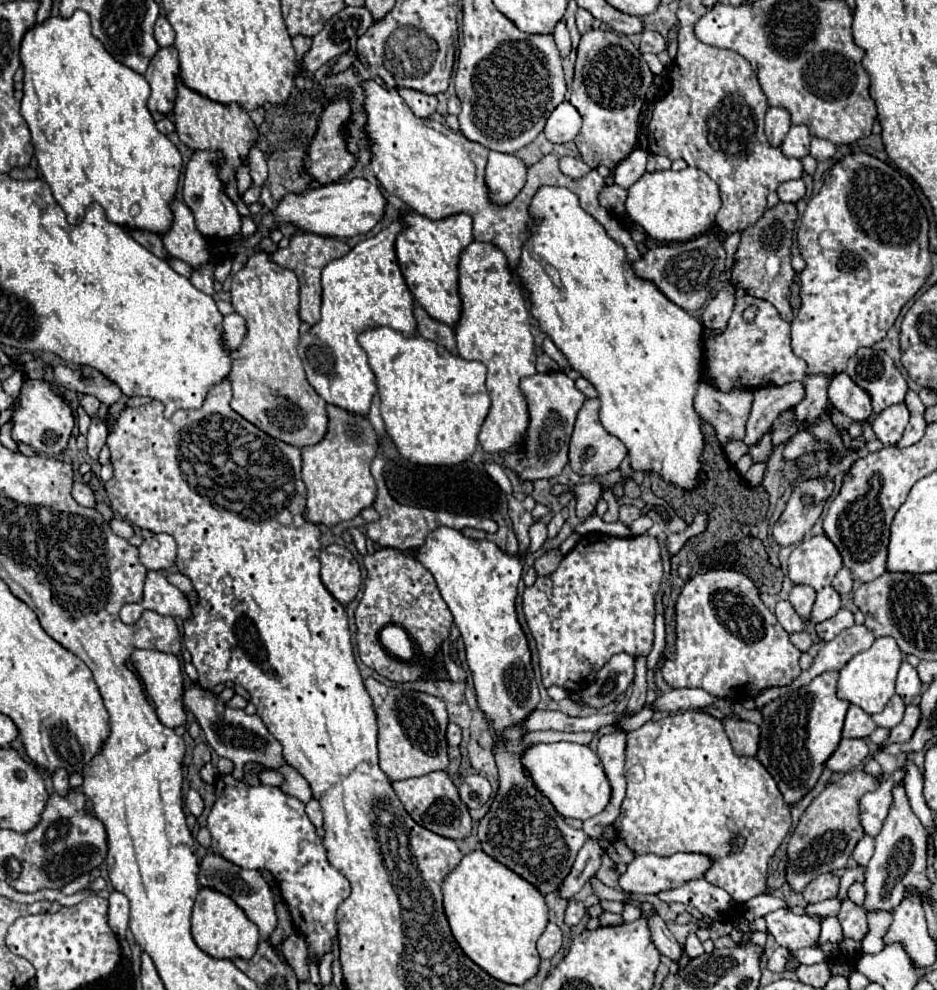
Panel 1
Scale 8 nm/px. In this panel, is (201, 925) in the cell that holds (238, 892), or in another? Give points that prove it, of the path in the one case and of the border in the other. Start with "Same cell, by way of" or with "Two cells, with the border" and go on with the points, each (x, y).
Two cells, with the border (201, 888), (218, 891), (218, 893), (230, 897), (244, 911), (246, 917), (256, 924), (261, 940)

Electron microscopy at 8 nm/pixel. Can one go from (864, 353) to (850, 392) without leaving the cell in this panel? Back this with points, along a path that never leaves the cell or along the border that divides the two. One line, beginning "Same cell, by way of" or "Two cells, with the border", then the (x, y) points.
Two cells, with the border (845, 372), (858, 387), (866, 391), (870, 396), (870, 401), (872, 401), (871, 415), (864, 422)

